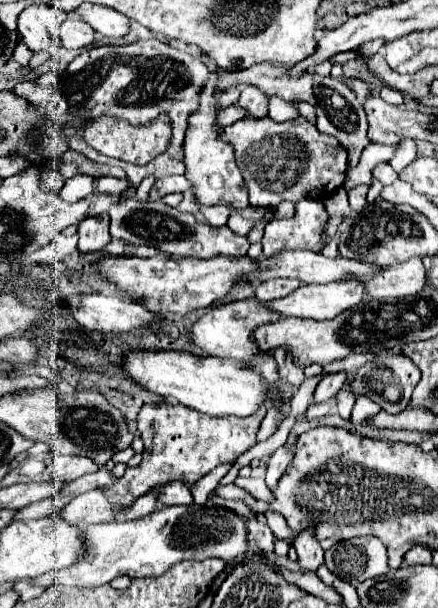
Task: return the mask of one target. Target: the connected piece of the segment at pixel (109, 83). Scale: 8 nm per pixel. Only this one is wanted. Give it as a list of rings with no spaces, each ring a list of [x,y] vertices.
[[[139,39],[129,45],[101,45],[83,51],[67,67],[67,75],[61,75],[59,87],[51,95],[55,119],[63,123],[81,123],[97,115],[113,115],[129,119],[129,123],[147,123],[153,115],[169,111],[173,121],[173,139],[169,151],[149,161],[147,165],[123,167],[129,181],[139,185],[145,177],[165,177],[185,173],[183,163],[183,137],[187,127],[187,115],[197,109],[197,95],[205,85],[205,53],[193,51],[181,41],[159,41],[159,39]]]

